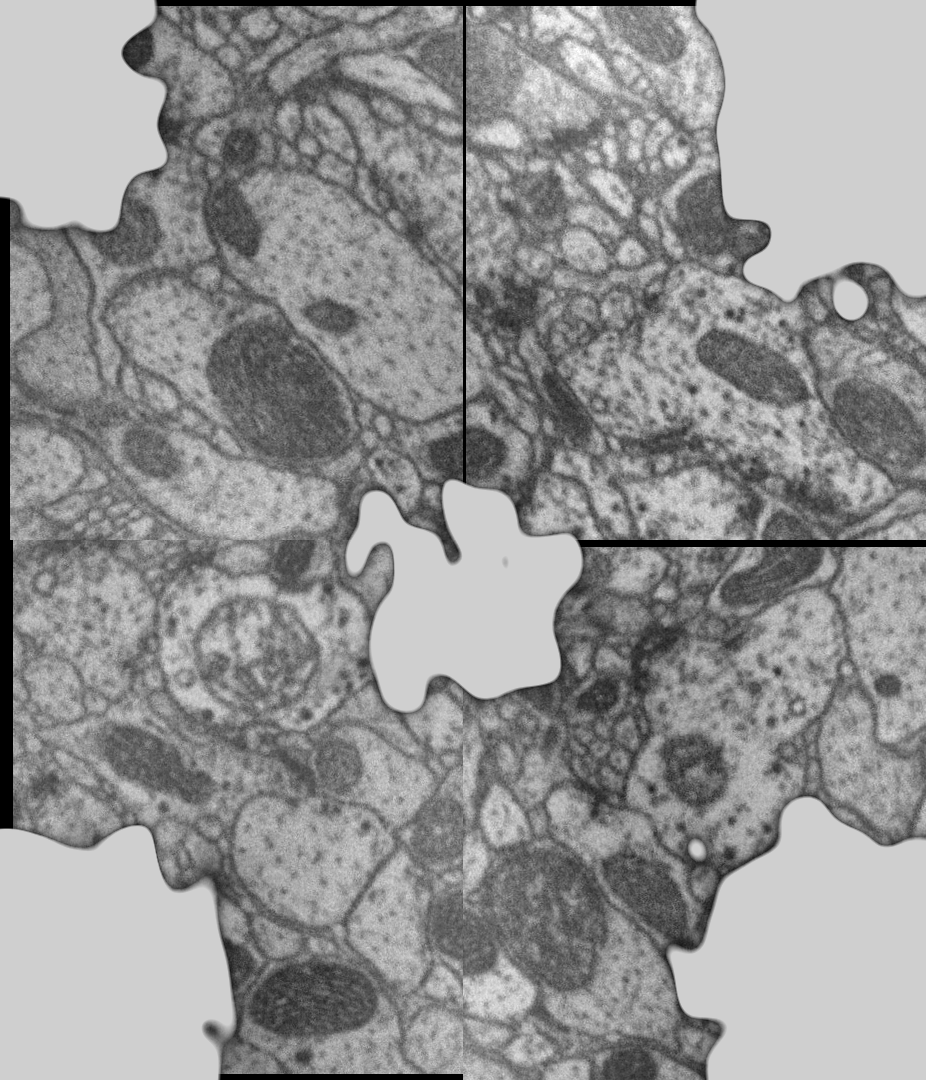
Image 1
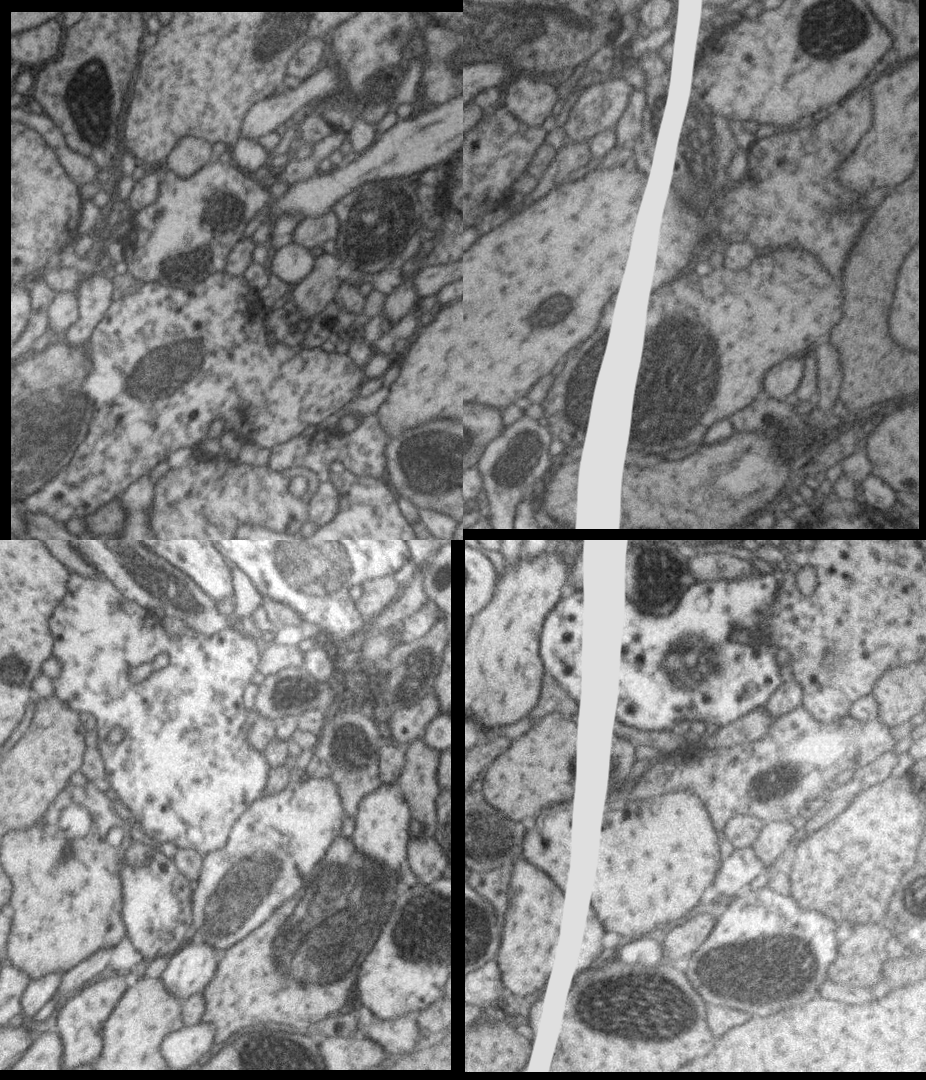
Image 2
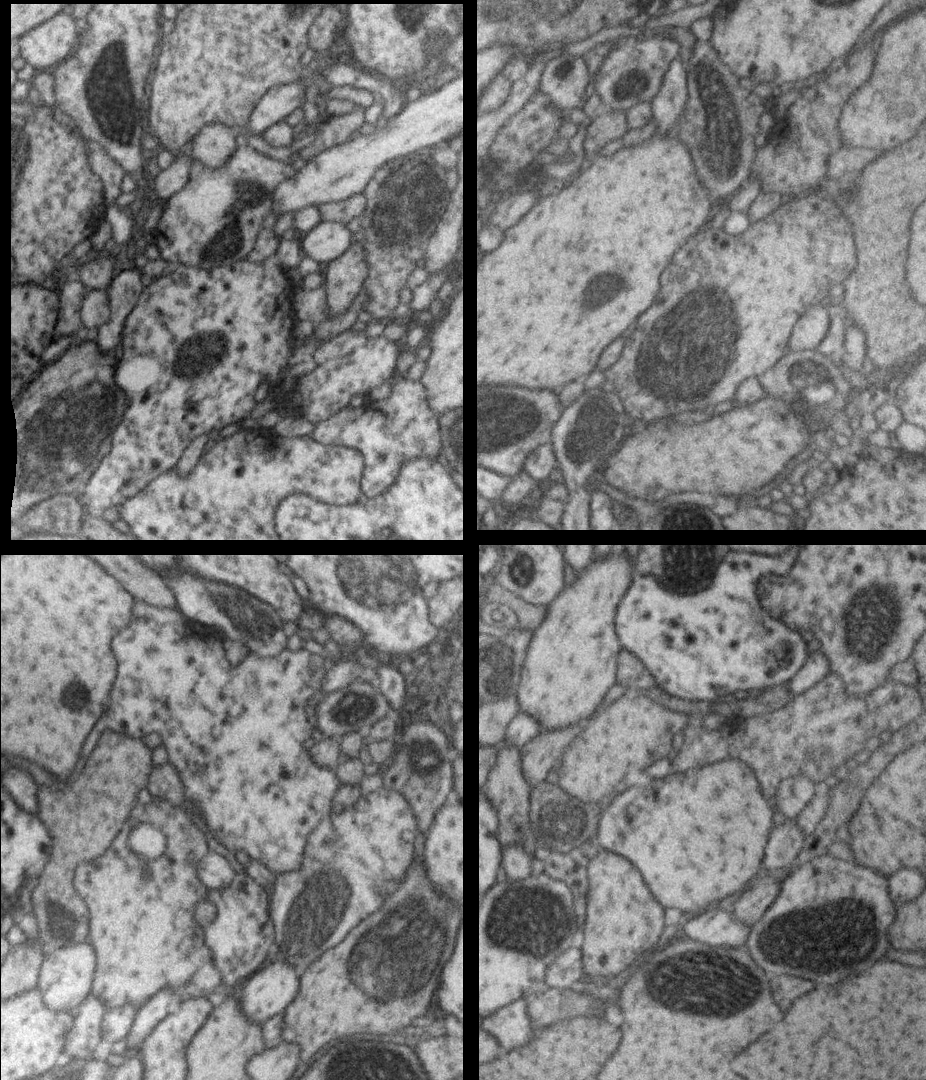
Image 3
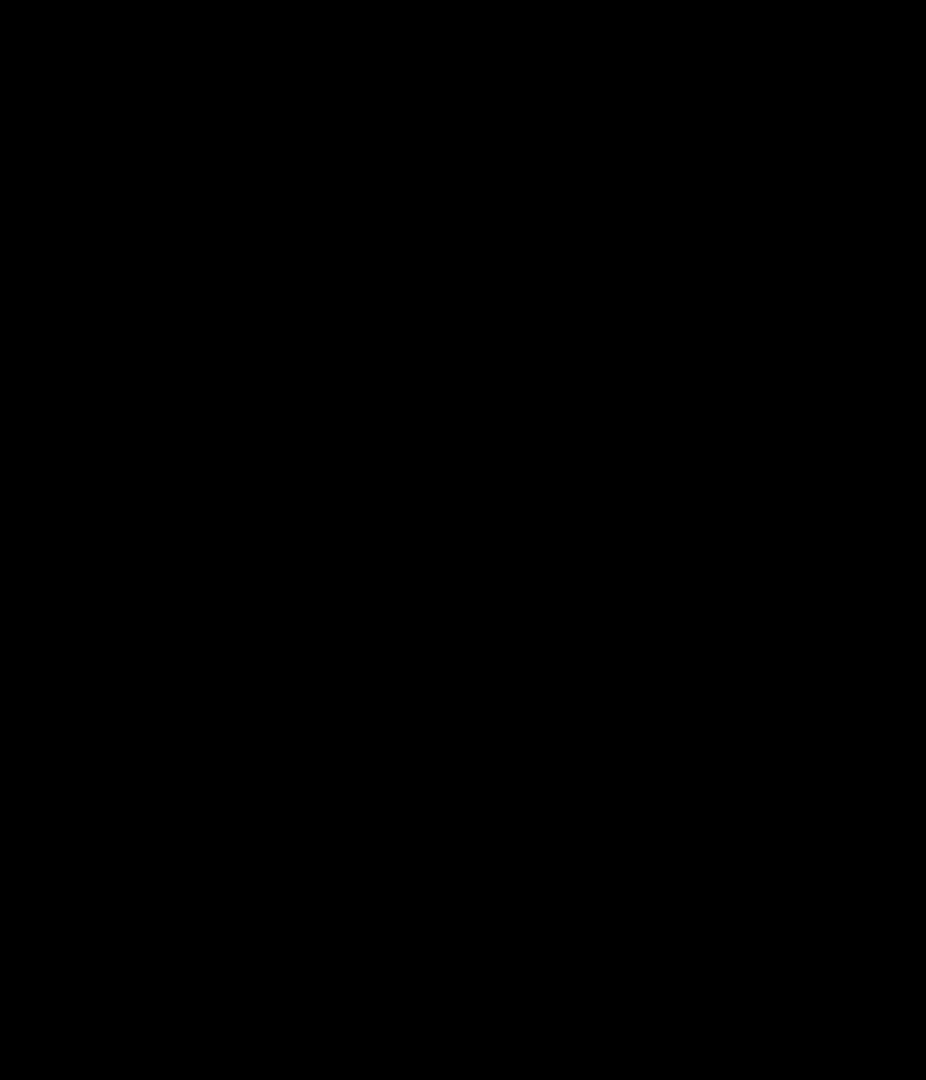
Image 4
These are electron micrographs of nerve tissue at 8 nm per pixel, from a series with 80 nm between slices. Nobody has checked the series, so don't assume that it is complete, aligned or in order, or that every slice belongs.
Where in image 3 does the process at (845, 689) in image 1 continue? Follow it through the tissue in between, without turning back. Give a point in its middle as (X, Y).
(83, 819)

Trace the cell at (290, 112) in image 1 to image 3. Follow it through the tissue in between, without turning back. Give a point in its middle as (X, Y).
(667, 106)

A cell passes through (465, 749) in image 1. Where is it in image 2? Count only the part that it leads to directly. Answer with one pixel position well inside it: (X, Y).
(419, 782)

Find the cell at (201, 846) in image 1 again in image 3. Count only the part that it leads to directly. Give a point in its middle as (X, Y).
(786, 841)

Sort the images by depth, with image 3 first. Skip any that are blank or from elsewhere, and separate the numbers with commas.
3, 2, 1

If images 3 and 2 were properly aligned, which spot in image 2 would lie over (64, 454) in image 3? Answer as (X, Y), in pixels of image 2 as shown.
(21, 461)

